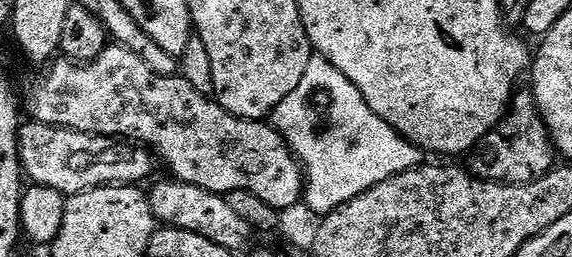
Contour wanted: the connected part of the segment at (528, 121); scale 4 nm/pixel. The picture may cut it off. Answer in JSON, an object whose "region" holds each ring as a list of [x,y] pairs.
{"region":[[[515,91],[506,115],[469,153],[469,160],[468,171],[471,176],[504,184],[531,184],[554,171],[556,149],[550,141],[550,132],[538,113],[533,91]]]}

